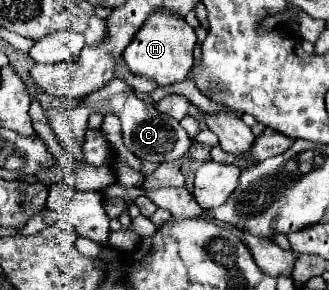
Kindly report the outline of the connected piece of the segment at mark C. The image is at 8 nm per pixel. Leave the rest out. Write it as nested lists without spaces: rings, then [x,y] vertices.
[[[114,78],[110,80],[104,88],[80,98],[78,106],[70,112],[70,126],[76,134],[76,138],[82,136],[84,130],[84,118],[86,114],[116,114],[122,122],[122,138],[124,138],[124,146],[134,152],[138,158],[142,158],[144,162],[172,162],[182,158],[188,148],[190,148],[190,138],[186,134],[186,130],[180,126],[180,122],[168,114],[158,112],[154,106],[150,108],[146,102],[142,102],[136,92],[122,80],[122,78]]]

